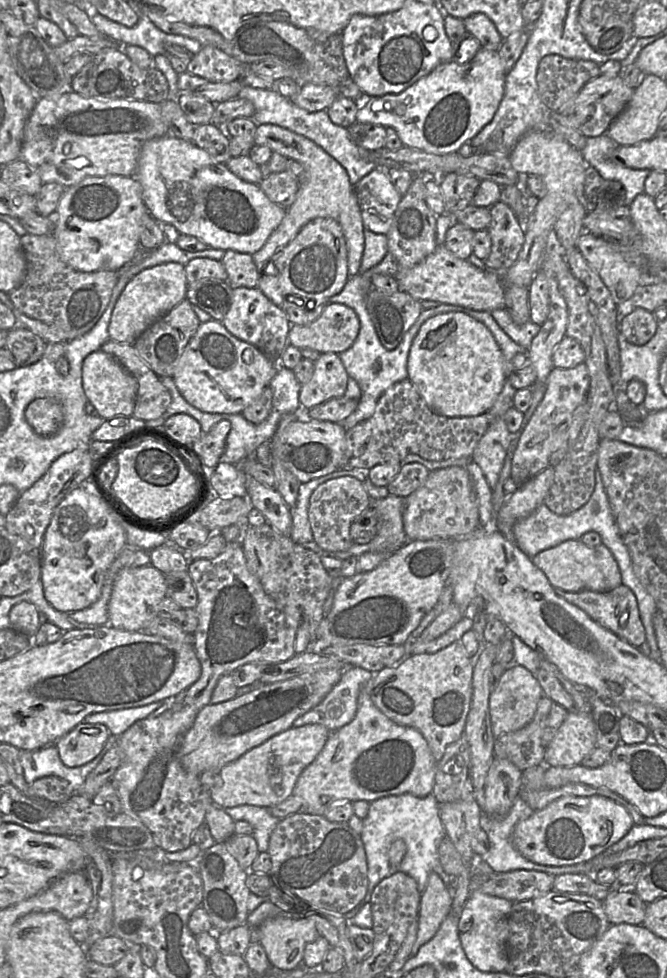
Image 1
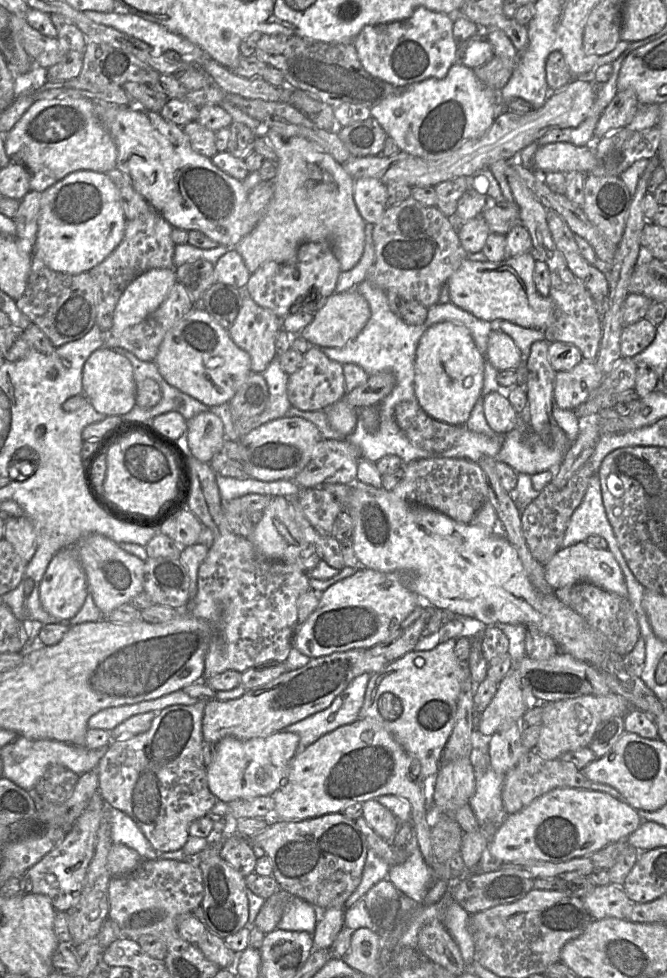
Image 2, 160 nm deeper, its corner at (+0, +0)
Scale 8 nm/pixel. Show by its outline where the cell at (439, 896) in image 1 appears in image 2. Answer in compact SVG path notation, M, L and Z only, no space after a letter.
M359 718L297 752L289 764L283 784L271 795L275 803L272 819L301 821L340 813L355 802L363 803L387 794L396 795L410 803L413 831L423 858L430 867L433 860L431 826L427 821L422 782L410 776L413 760L378 721Z

